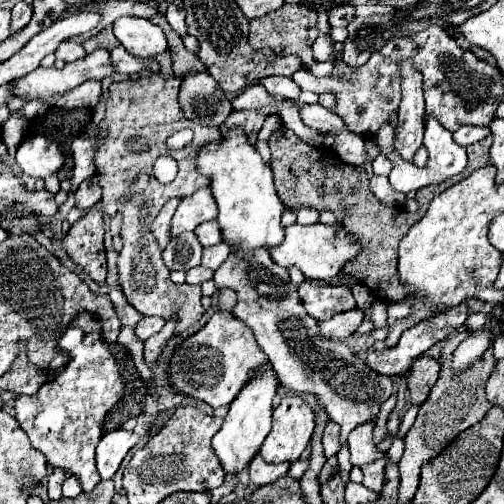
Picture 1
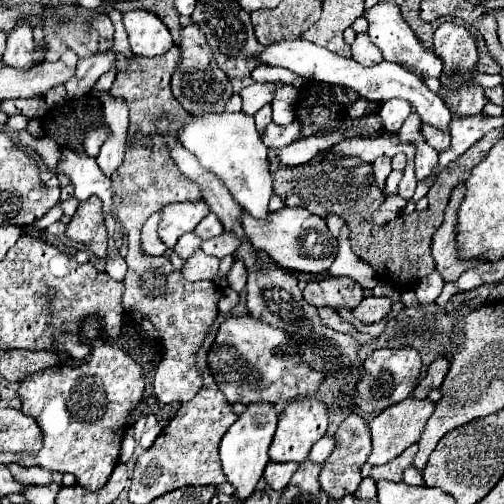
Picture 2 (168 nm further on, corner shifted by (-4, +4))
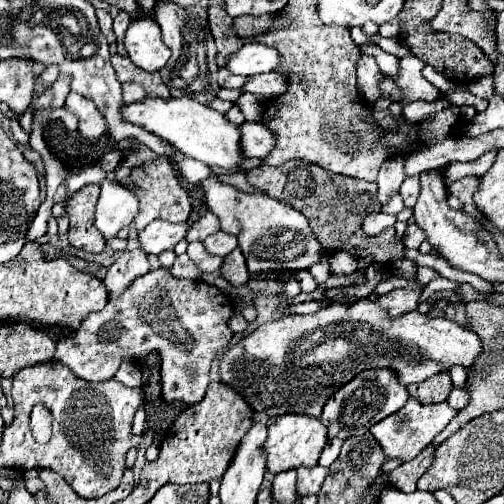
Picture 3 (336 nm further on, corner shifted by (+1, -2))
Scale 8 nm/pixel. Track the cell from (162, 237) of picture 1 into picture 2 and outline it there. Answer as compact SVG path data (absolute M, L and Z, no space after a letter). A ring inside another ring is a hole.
M162 212L152 214L152 218L142 228L142 248L146 254L152 254L152 256L162 256L168 250L166 244L162 244L162 240L158 238L160 218L162 218Z

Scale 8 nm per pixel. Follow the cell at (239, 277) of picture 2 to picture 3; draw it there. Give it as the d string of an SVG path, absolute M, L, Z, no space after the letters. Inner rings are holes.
M235 248L233 252L229 252L229 256L223 258L223 266L221 266L223 276L233 284L233 286L243 286L249 280L249 272L247 272L247 264L245 258L241 254L239 248Z

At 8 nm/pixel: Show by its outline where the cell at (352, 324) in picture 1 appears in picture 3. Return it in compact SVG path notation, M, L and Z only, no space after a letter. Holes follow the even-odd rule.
M413 280L407 288L397 288L381 298L377 298L377 304L389 310L391 316L399 316L403 312L413 312L419 306L419 296L423 292L423 286L419 280Z

